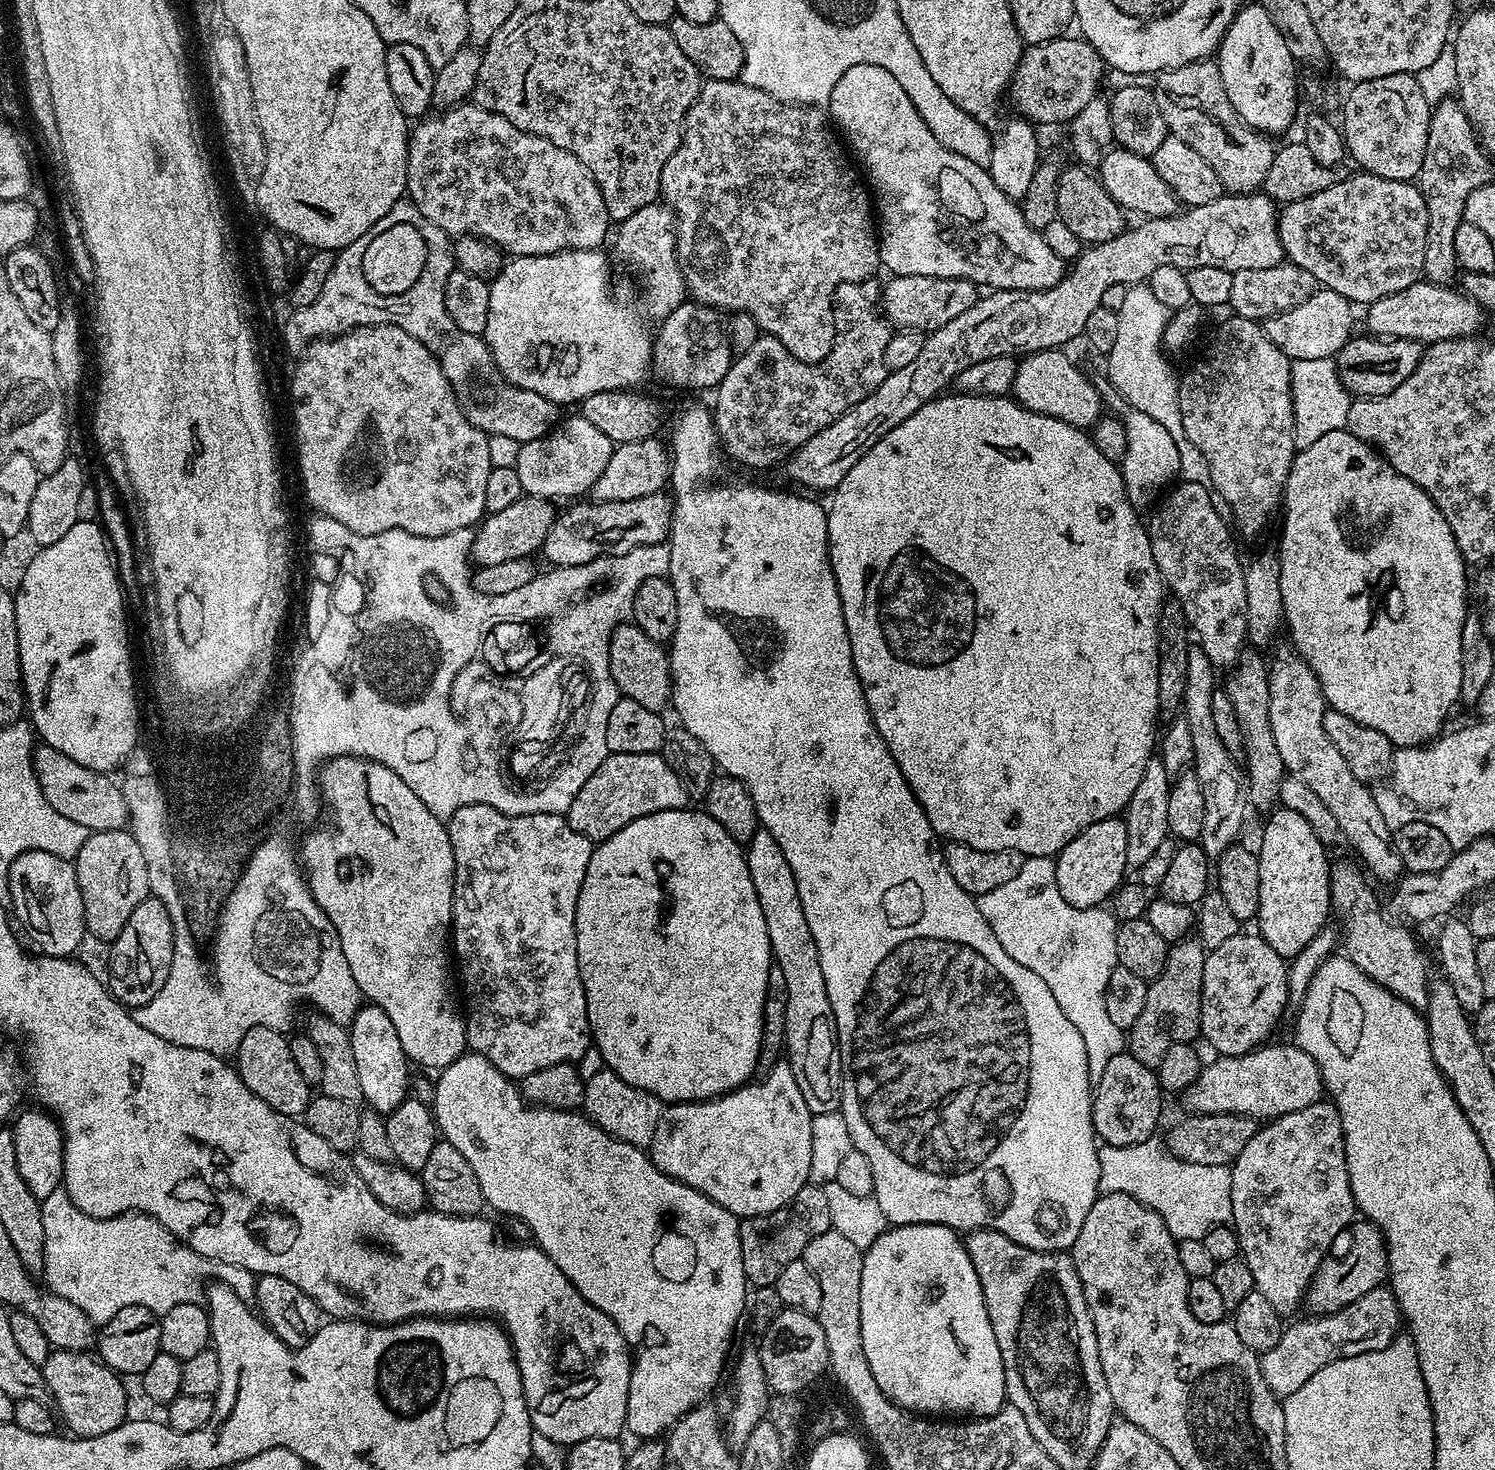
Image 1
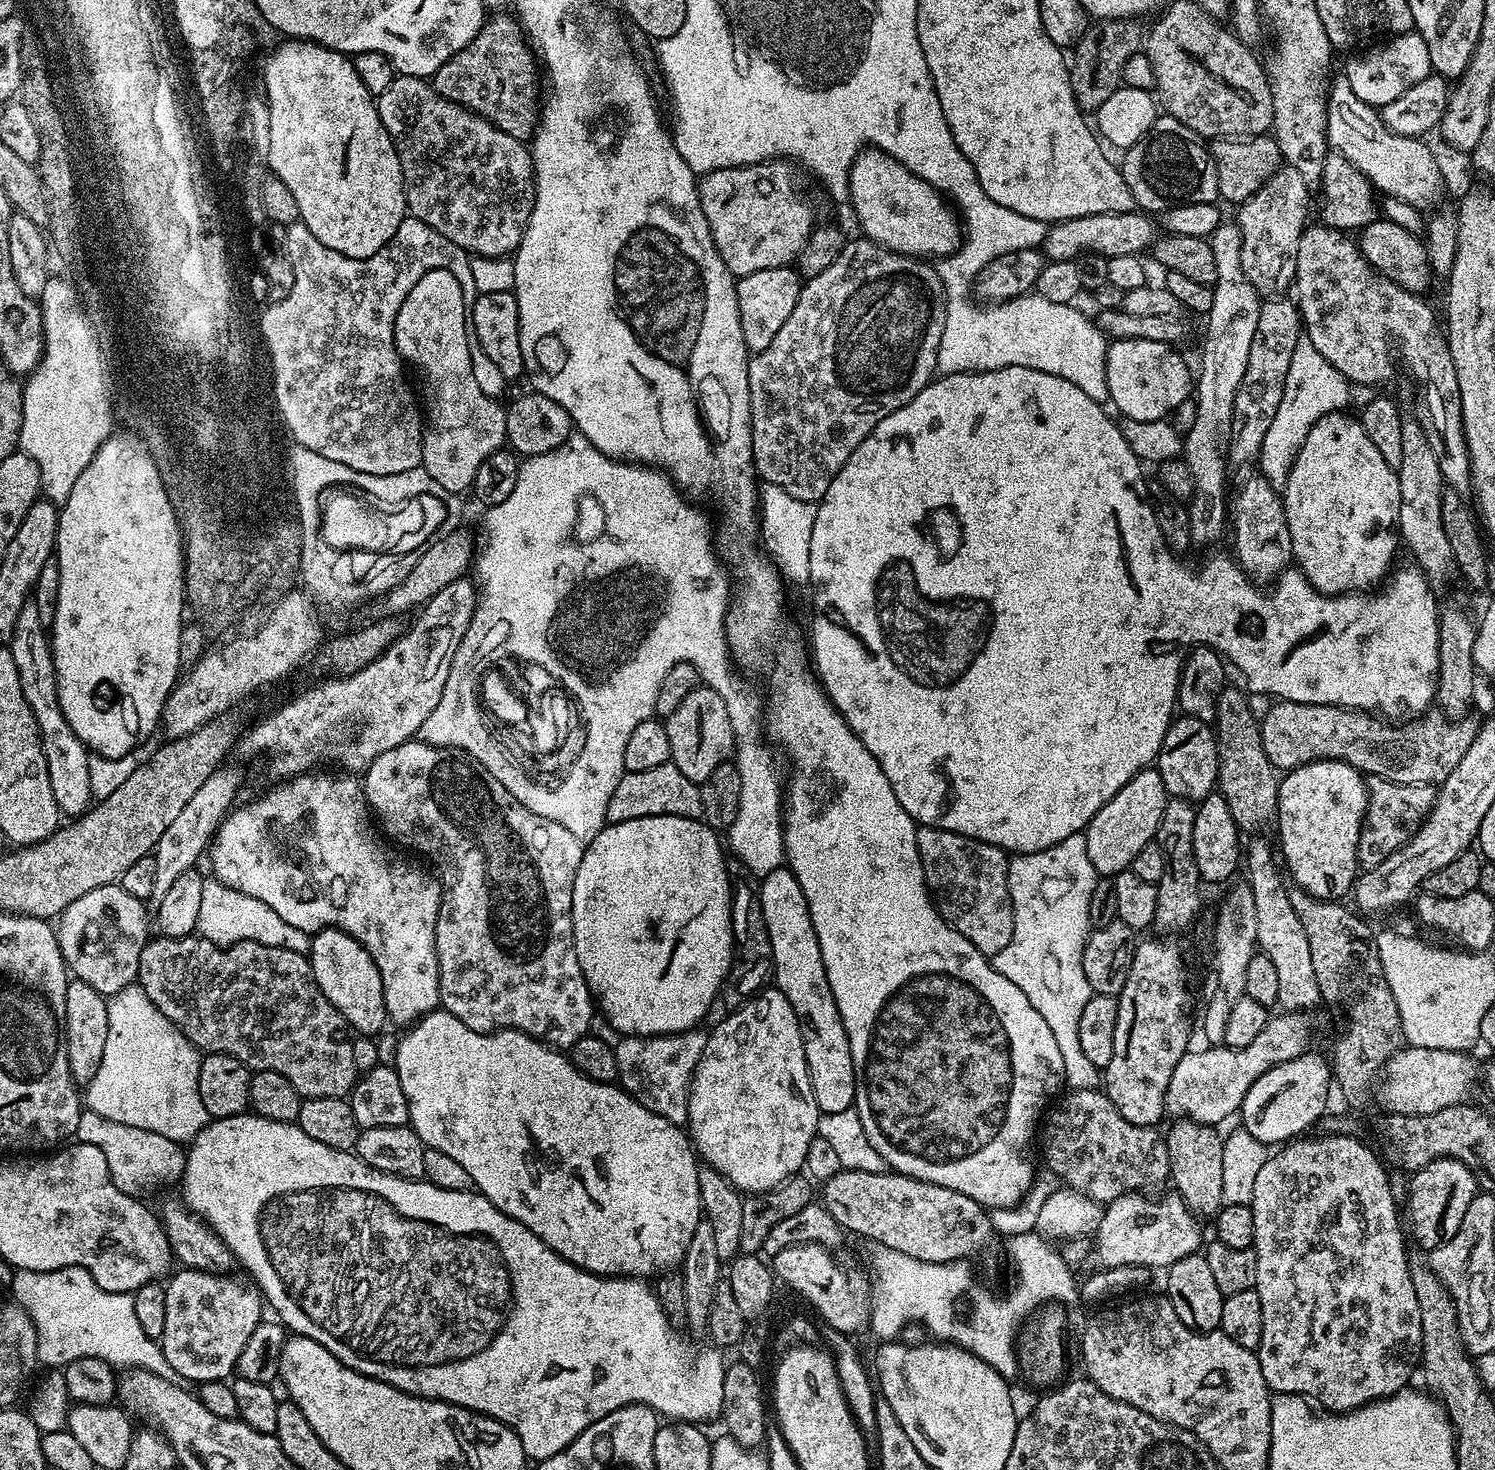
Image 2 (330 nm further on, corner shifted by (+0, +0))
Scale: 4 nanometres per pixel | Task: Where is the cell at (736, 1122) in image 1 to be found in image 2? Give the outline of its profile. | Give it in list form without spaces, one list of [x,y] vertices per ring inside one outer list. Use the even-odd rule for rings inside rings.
[[[775,986],[765,987],[756,993],[751,1000],[747,1000],[741,1008],[729,1011],[725,1020],[720,1020],[716,1024],[716,1029],[708,1032],[708,1041],[702,1050],[702,1058],[692,1075],[692,1085],[688,1095],[688,1122],[686,1131],[691,1139],[693,1148],[696,1149],[697,1157],[703,1160],[703,1163],[709,1168],[718,1170],[744,1194],[759,1194],[768,1192],[774,1186],[778,1186],[784,1180],[797,1175],[803,1169],[806,1162],[806,1150],[810,1150],[810,1142],[818,1134],[816,1127],[822,1115],[820,1107],[814,1102],[812,1093],[812,1083],[810,1074],[806,1066],[806,1050],[804,1049],[804,1039],[800,1033],[800,1023],[786,998],[779,988]]]

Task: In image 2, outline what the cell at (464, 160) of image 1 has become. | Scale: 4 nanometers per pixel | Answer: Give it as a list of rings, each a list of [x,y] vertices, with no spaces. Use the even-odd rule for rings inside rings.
[[[397,75],[396,79],[390,82],[387,90],[381,96],[375,97],[375,101],[382,126],[386,126],[386,130],[396,147],[398,162],[402,166],[404,193],[406,194],[411,219],[421,220],[426,226],[438,230],[438,234],[442,234],[442,238],[454,242],[454,246],[463,248],[465,252],[472,256],[511,257],[524,237],[524,229],[528,223],[528,213],[532,210],[532,201],[536,194],[536,169],[532,167],[531,151],[521,141],[514,139],[502,130],[498,130],[488,120],[483,120],[478,113],[470,111],[463,104],[455,104],[446,98],[442,98],[432,89],[432,85],[427,79],[418,76]]]

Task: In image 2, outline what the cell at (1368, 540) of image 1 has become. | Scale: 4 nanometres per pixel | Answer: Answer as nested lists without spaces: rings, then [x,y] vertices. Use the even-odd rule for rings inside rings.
[[[1344,410],[1332,412],[1313,426],[1282,489],[1293,561],[1304,577],[1327,596],[1368,590],[1379,585],[1393,571],[1392,559],[1398,545],[1400,477],[1397,469],[1391,468],[1386,458],[1378,454],[1378,446],[1370,442],[1359,419],[1347,414]]]

